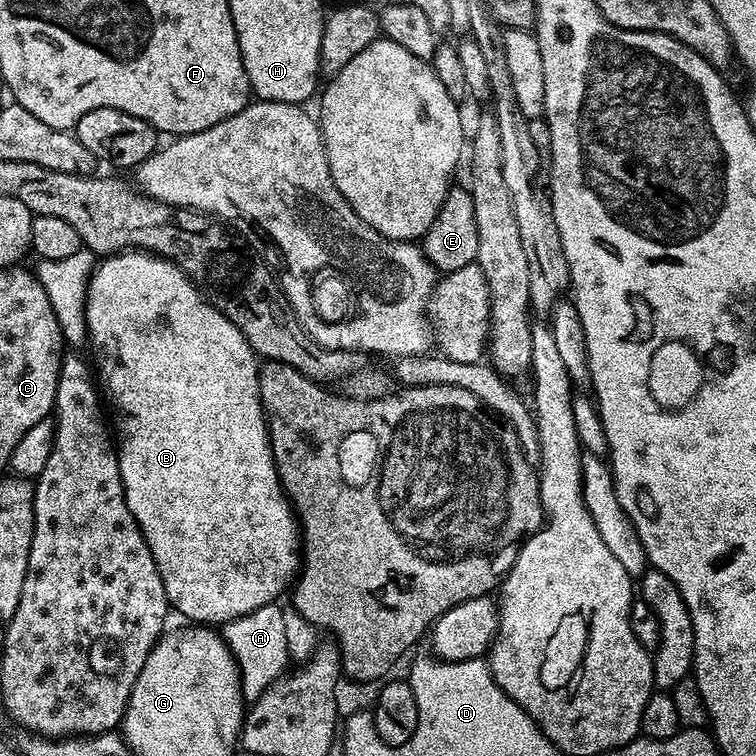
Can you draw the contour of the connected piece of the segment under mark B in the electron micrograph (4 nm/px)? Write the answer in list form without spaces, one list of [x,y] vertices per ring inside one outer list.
[[[129,250],[126,252],[117,252],[116,255],[101,259],[92,269],[92,276],[88,279],[88,290],[84,297],[84,323],[86,325],[86,336],[94,347],[100,351],[100,372],[104,375],[104,384],[108,387],[108,396],[112,399],[112,404],[116,407],[116,424],[120,427],[120,440],[118,436],[118,459],[120,461],[120,477],[124,487],[124,501],[126,506],[130,506],[130,514],[138,522],[142,534],[146,538],[146,546],[150,546],[150,554],[158,566],[158,574],[162,578],[162,586],[166,590],[166,598],[173,609],[176,608],[185,616],[185,621],[191,622],[196,626],[223,626],[229,624],[232,620],[242,618],[262,606],[279,601],[280,595],[284,592],[284,587],[291,585],[297,579],[302,563],[302,529],[298,523],[298,517],[288,499],[280,487],[280,479],[276,473],[276,463],[272,457],[272,444],[268,441],[268,421],[264,414],[264,407],[260,401],[260,369],[258,357],[252,348],[248,345],[248,340],[240,331],[234,322],[230,322],[228,316],[222,315],[213,304],[209,304],[204,299],[199,288],[193,284],[190,277],[181,270],[173,260],[165,260],[162,256],[153,256],[152,253],[143,250]]]

